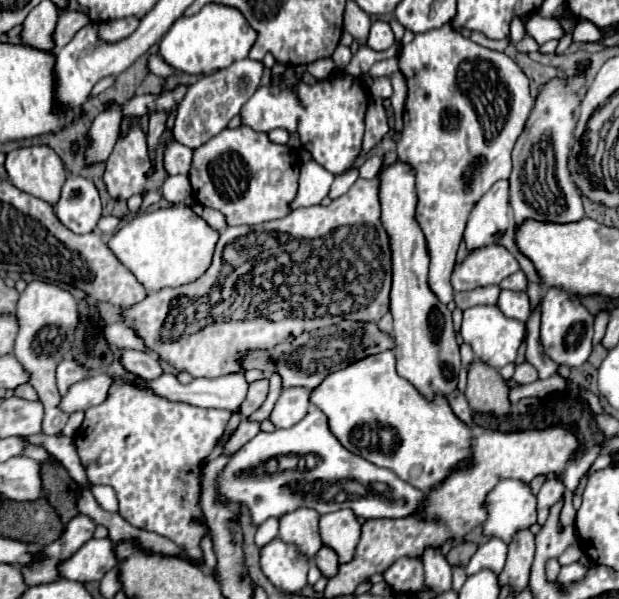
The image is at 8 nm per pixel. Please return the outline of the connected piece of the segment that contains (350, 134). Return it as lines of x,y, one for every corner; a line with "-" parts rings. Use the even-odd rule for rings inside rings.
286,67
284,81
288,86
297,84
298,100
304,112
298,118
298,134
302,146
314,156
314,160
332,174
346,172
356,160
364,136
364,116
368,108
368,88
362,78
348,74
346,70
336,70
330,78
318,80
308,86
298,79
291,67

